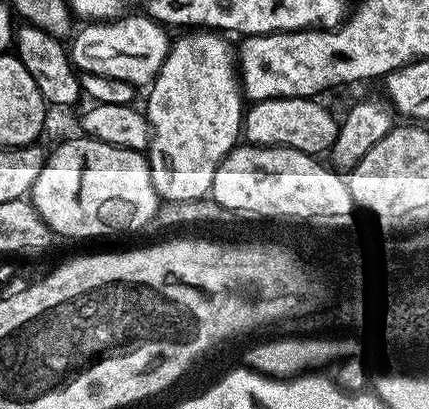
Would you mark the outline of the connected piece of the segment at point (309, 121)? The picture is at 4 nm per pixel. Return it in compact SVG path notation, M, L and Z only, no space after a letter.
M275 98L274 100L262 100L261 102L253 102L247 107L246 113L244 115L244 120L242 123L242 134L245 139L251 145L254 146L289 146L292 150L297 150L298 152L306 152L307 154L313 156L323 155L323 150L326 152L332 150L332 145L336 139L336 134L340 131L340 122L338 118L335 118L330 111L324 106L319 106L319 101L313 100L311 98Z

